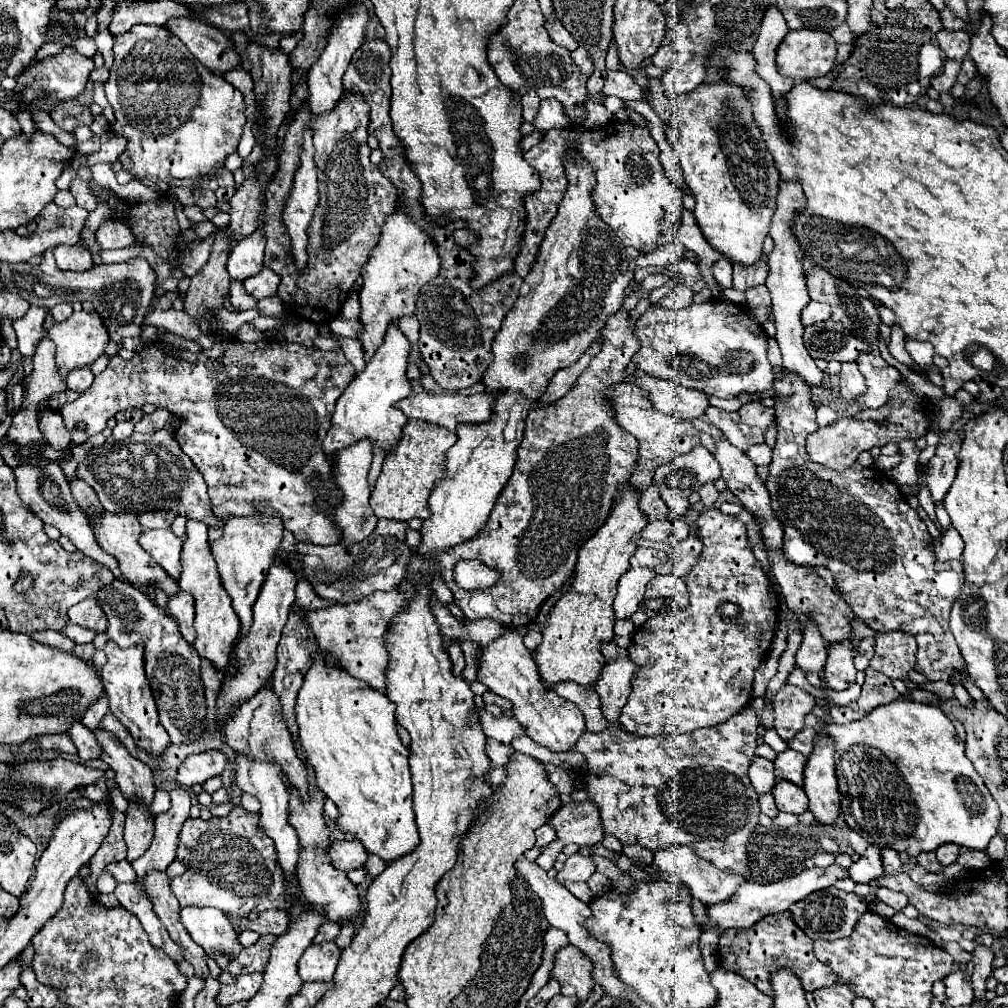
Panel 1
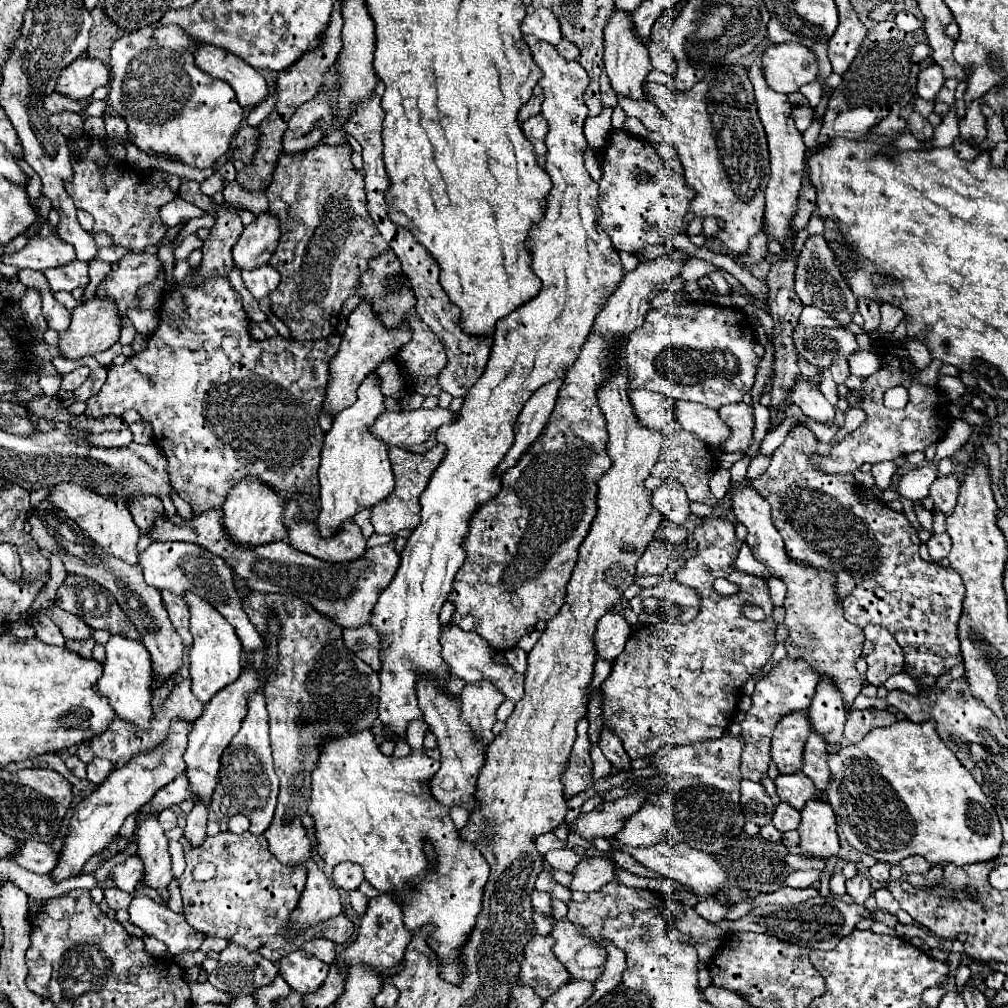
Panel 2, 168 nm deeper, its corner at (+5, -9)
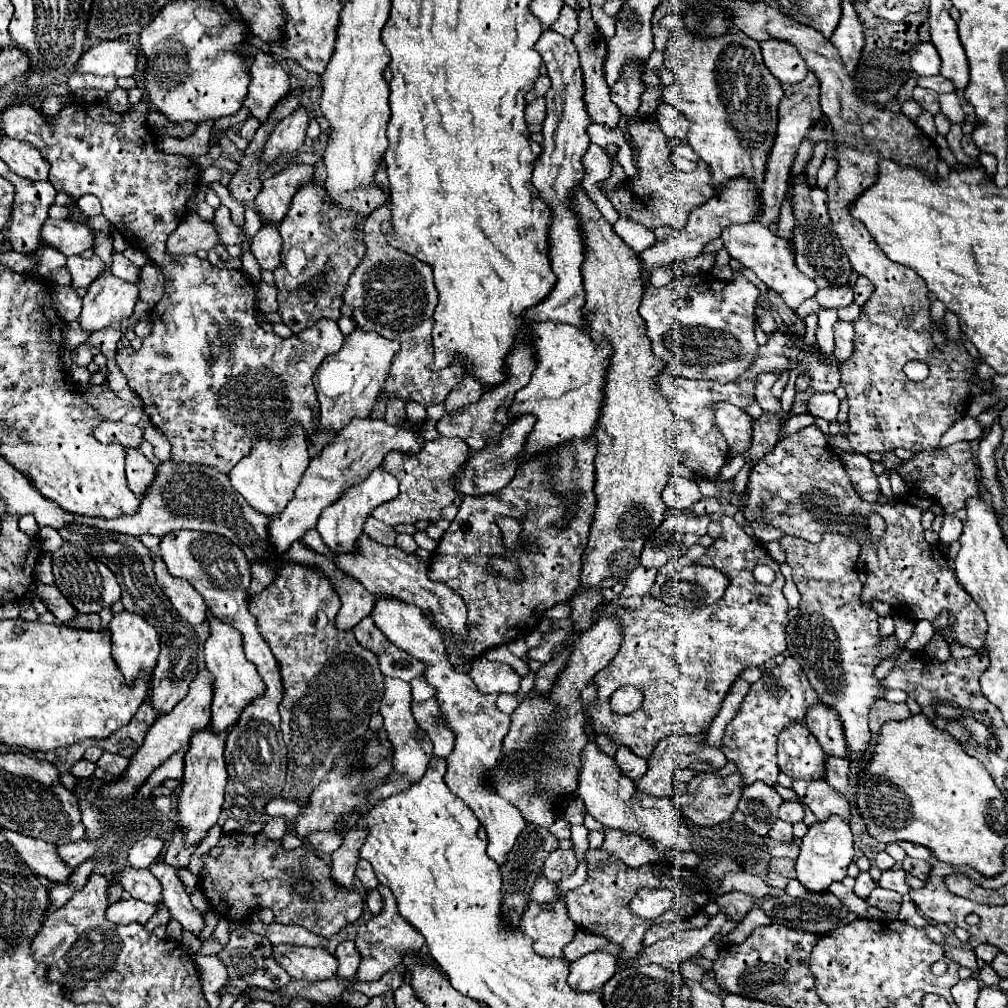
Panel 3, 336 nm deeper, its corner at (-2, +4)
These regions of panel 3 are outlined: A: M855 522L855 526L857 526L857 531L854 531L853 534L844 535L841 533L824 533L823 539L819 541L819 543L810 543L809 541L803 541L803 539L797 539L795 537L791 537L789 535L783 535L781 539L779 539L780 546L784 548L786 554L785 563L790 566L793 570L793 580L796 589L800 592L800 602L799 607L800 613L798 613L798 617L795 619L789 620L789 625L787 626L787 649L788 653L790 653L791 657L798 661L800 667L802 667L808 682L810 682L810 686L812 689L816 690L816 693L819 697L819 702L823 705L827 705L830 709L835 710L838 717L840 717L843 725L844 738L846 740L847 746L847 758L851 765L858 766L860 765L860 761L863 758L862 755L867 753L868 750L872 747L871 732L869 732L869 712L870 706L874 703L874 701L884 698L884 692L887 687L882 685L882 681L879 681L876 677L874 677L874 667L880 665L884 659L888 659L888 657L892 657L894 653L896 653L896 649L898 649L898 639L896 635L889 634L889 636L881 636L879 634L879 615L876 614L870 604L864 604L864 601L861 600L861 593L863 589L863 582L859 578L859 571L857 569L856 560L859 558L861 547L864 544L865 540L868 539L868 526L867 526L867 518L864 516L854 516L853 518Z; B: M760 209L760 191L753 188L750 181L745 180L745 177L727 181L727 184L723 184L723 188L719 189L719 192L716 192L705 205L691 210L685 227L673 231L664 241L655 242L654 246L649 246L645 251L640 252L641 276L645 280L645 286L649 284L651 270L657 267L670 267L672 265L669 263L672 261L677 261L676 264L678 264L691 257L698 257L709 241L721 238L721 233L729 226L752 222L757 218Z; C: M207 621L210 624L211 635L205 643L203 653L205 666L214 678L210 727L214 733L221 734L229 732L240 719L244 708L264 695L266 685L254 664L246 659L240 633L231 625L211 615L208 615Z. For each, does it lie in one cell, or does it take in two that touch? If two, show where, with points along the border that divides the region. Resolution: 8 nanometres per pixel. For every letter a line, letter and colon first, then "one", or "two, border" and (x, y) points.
A: one
B: one
C: one

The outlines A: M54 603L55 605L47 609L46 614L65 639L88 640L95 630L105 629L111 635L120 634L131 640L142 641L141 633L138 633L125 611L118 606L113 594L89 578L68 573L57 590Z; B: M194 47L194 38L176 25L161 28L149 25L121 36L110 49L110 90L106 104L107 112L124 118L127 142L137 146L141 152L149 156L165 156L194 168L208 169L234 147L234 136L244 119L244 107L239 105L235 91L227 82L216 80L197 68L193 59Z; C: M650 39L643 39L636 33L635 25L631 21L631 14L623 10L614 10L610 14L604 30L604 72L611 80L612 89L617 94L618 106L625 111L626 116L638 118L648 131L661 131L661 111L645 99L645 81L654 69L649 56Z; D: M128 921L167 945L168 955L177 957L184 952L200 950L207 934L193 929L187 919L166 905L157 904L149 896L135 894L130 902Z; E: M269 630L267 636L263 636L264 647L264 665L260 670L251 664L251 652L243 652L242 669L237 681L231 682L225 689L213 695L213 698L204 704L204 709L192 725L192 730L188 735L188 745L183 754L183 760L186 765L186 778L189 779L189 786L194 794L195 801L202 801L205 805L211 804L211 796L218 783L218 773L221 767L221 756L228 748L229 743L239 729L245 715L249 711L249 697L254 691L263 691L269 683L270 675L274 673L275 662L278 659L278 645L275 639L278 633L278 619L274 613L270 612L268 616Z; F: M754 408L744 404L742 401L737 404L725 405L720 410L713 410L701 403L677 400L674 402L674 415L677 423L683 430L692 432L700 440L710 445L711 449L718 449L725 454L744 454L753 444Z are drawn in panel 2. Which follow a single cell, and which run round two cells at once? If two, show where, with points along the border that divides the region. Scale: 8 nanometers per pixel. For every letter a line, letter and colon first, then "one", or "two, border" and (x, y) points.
A: two, border (55, 605), (79, 617), (93, 631)
B: one
C: two, border (617, 95), (620, 93), (623, 96), (635, 99), (644, 98)
D: one
E: one
F: two, border (718, 411), (718, 417), (728, 427), (729, 431), (727, 437), (718, 448)

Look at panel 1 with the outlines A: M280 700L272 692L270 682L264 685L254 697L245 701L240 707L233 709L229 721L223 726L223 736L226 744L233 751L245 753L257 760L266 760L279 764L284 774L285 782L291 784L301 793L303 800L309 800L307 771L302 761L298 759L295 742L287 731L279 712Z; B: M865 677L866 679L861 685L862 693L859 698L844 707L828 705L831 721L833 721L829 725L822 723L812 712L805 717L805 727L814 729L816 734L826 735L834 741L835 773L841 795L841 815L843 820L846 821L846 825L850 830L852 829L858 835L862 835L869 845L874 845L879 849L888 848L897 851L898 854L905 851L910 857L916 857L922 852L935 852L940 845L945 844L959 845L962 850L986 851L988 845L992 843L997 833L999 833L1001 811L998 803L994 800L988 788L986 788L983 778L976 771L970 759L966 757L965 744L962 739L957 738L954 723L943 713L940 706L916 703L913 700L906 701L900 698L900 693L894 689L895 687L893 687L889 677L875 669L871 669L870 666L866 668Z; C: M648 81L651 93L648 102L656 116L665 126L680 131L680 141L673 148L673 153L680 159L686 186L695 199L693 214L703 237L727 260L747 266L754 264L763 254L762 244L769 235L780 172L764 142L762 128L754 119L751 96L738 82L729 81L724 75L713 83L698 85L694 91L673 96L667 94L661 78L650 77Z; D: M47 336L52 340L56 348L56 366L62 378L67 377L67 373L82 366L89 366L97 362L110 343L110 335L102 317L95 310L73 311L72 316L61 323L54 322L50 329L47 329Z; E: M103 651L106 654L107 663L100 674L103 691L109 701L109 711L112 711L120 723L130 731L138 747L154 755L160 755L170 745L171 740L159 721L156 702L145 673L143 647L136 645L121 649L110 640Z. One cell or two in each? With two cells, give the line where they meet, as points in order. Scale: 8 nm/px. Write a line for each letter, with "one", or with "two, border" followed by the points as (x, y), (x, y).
A: one
B: two, border (899, 698), (888, 704), (877, 706), (860, 719), (844, 723), (833, 722)
C: one
D: one
E: one

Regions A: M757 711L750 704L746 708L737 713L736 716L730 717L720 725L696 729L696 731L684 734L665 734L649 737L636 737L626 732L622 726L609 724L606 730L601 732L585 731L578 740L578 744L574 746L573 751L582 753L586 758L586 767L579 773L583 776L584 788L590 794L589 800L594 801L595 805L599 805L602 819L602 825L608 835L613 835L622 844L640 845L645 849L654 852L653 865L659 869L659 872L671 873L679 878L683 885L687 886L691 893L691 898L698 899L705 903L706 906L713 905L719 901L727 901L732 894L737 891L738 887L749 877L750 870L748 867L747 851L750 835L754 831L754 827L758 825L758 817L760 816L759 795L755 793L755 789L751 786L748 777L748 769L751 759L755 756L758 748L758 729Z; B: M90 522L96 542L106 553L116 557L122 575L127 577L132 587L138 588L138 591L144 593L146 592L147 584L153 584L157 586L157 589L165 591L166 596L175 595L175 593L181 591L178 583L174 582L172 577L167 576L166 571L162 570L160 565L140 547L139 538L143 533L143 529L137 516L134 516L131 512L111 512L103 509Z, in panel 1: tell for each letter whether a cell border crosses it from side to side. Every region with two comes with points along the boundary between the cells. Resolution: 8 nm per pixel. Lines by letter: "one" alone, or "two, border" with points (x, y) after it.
A: two, border (654, 852), (671, 844), (688, 844), (699, 856), (716, 866), (742, 874), (746, 878)
B: one

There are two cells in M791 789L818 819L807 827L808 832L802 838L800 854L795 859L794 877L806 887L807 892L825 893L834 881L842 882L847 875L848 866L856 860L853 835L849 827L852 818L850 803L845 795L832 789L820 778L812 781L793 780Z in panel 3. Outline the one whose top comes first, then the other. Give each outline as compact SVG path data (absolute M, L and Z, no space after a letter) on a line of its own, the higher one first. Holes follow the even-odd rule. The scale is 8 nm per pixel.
M793 780L794 793L807 805L818 821L827 821L833 815L850 822L851 808L848 799L838 790L832 789L825 780Z
M833 815L827 821L817 821L807 828L808 832L801 841L800 854L795 859L794 877L806 887L807 892L825 893L834 881L842 882L847 875L848 866L856 860L853 835L849 822L841 820L837 815Z

